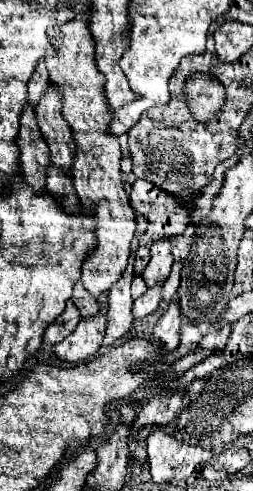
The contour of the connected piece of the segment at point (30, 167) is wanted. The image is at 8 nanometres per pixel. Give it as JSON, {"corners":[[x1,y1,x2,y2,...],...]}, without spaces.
{"corners":[[25,106,25,112,21,116,21,130,17,136,17,146,21,150,21,162,23,162,23,174,25,180,35,188,41,190,45,186,45,168,51,162,49,148,39,132,35,112,31,106]]}

